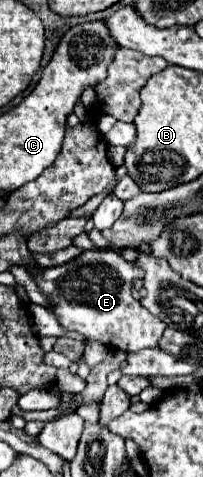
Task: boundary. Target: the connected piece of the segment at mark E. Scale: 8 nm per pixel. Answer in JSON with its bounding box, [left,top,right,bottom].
[30,249,166,353]

